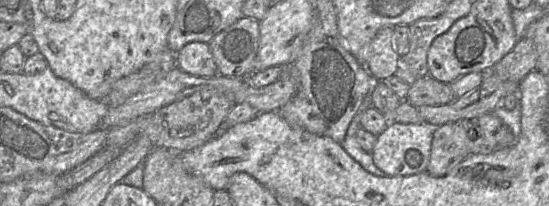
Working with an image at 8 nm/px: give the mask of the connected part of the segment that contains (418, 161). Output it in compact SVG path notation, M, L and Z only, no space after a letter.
M425 121L415 124L388 122L385 130L376 136L370 152L374 164L387 176L408 176L426 171L435 128Z

